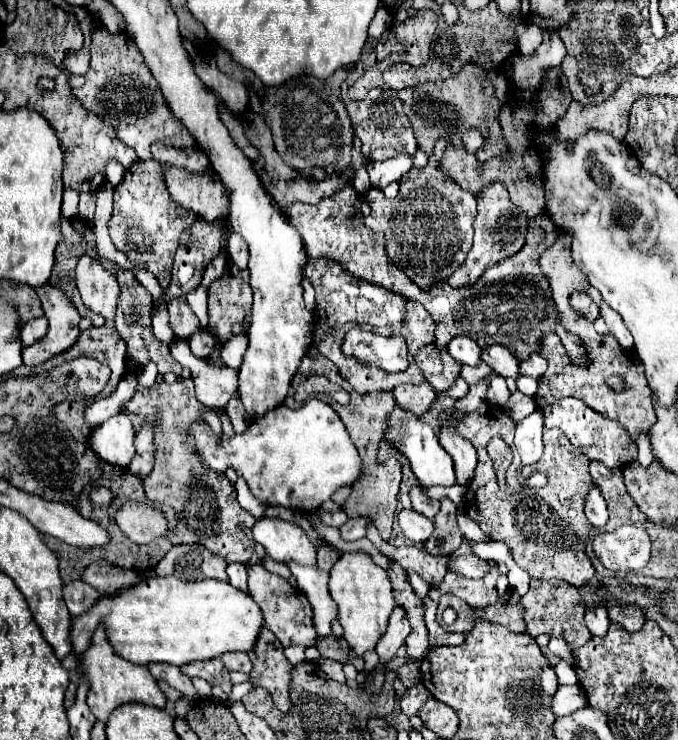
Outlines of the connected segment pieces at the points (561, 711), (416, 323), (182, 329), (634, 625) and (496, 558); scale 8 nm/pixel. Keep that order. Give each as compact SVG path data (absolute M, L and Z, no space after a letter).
M559 685L558 694L553 696L552 711L556 712L556 716L567 716L584 708L588 704L584 690L580 685Z
M406 302L406 320L402 324L402 334L408 342L410 350L418 350L418 346L426 346L428 336L434 336L436 324L432 316L418 302Z
M174 298L168 304L168 312L170 312L170 326L174 330L174 334L182 340L188 340L192 334L200 332L200 324L198 318L194 316L194 312L190 310L186 298Z
M618 608L618 614L622 616L622 626L624 626L624 630L628 632L636 632L636 630L640 630L642 628L642 624L644 624L644 616L642 616L642 612L640 610L636 610L636 608L626 608L626 610L620 610Z
M470 542L470 548L472 552L482 558L482 560L492 560L496 564L502 564L502 562L508 562L512 558L510 554L510 548L504 544L504 542L488 542L488 544L482 544L482 542Z

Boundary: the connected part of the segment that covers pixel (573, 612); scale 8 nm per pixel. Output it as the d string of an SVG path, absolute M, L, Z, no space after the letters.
M530 580L530 590L522 596L522 606L526 610L526 632L534 638L540 634L564 636L570 642L572 650L584 646L592 638L586 630L586 624L584 624L584 606L582 606L578 588L574 588L568 582Z

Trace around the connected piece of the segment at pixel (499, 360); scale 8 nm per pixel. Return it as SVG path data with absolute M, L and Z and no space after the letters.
M490 346L482 350L482 360L502 378L518 378L518 360L502 346Z

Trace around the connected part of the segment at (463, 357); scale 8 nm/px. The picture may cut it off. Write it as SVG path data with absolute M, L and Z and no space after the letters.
M466 336L454 338L448 346L448 352L460 364L468 364L468 366L478 366L480 364L480 348L472 338L466 338Z

